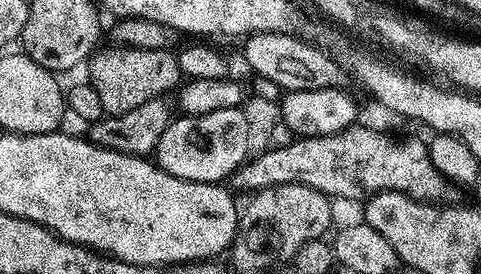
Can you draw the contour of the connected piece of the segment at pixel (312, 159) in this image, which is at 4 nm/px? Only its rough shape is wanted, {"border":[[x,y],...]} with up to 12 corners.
{"border":[[370,127],[294,137],[243,163],[246,193],[303,183],[365,201],[442,203],[423,140]]}

